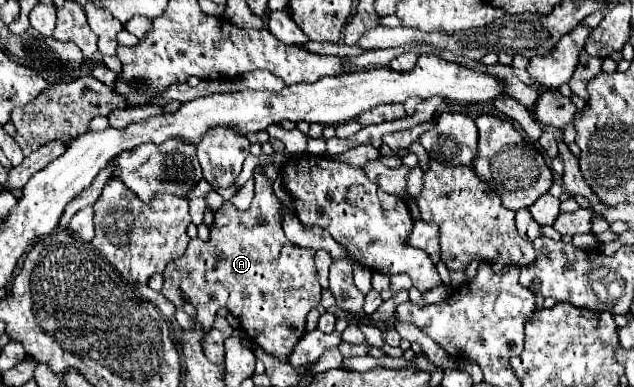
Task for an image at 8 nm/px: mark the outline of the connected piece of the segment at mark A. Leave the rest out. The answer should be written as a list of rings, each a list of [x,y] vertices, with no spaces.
[[[262,165],[254,169],[254,183],[256,191],[250,209],[240,211],[224,201],[214,215],[210,239],[192,239],[186,253],[164,269],[162,295],[176,305],[180,327],[192,327],[190,317],[182,311],[182,299],[196,305],[196,319],[204,331],[212,329],[220,307],[228,309],[256,345],[286,363],[306,331],[308,311],[320,303],[322,287],[314,265],[314,249],[302,249],[284,235],[282,205]]]

